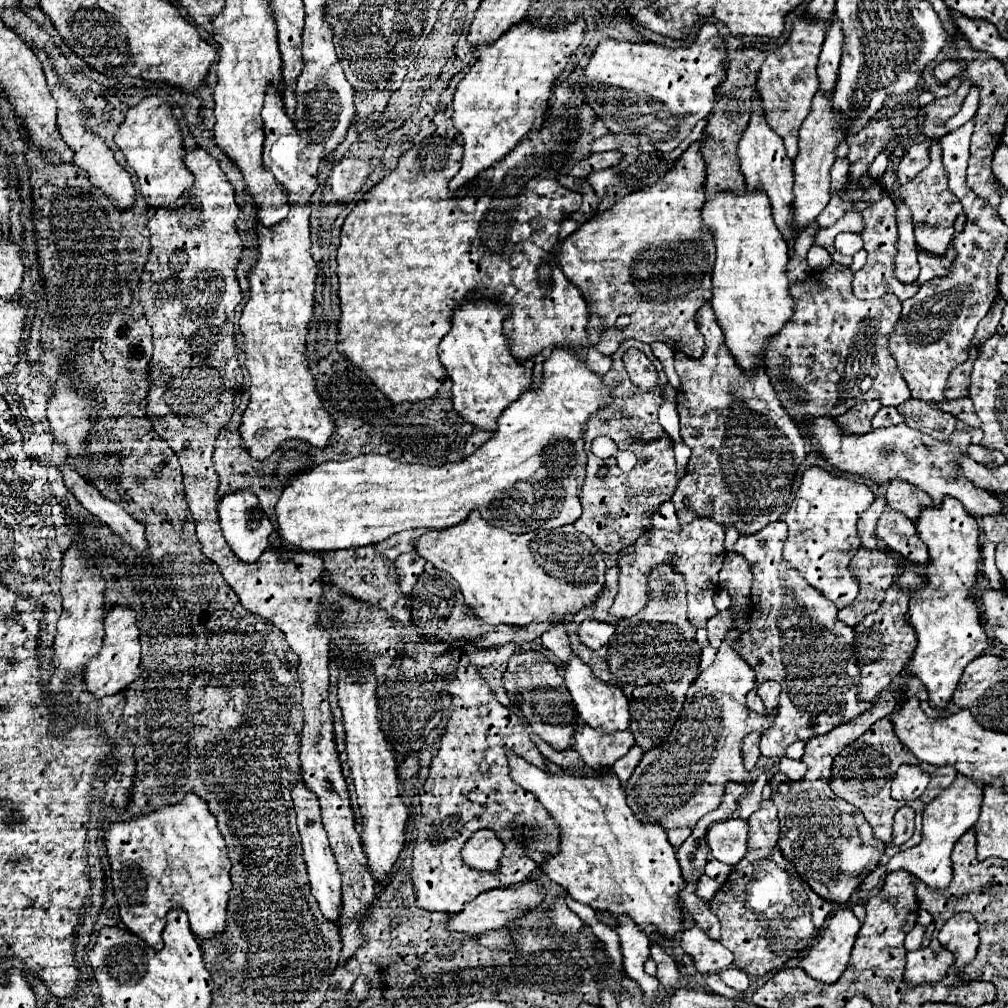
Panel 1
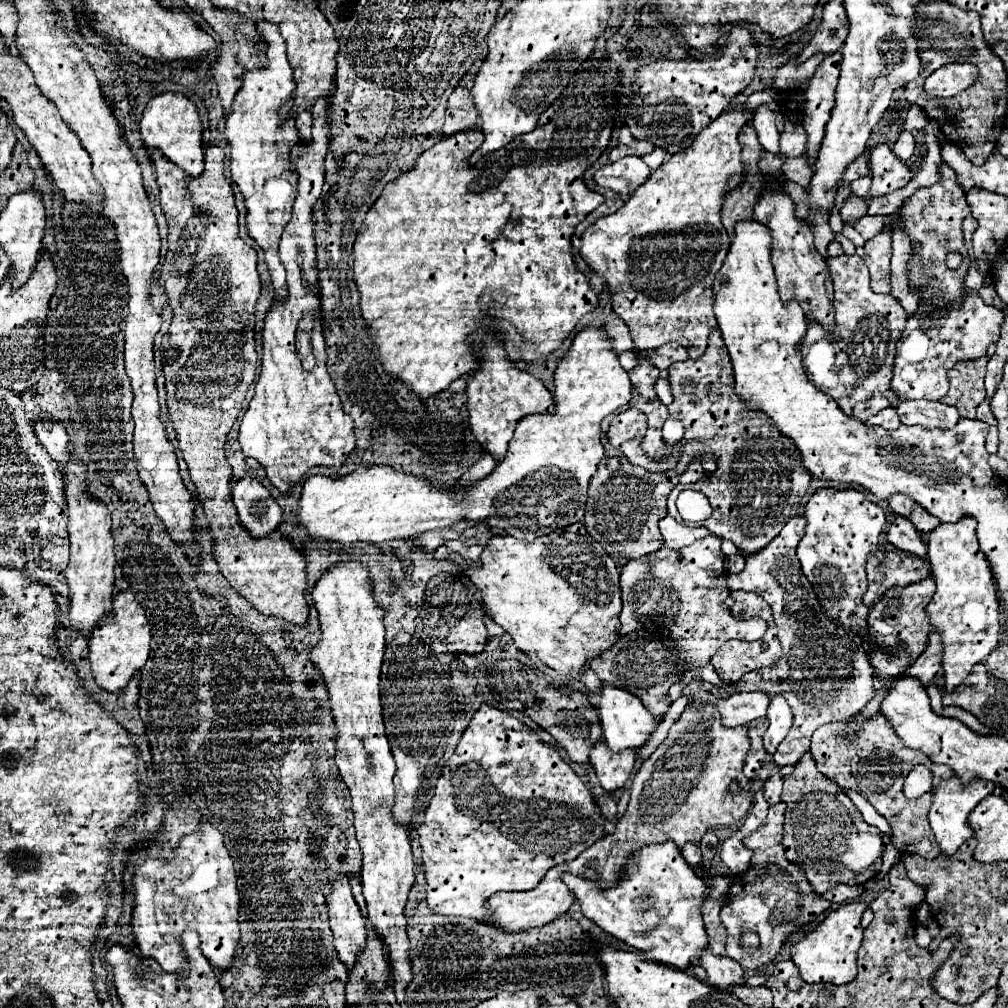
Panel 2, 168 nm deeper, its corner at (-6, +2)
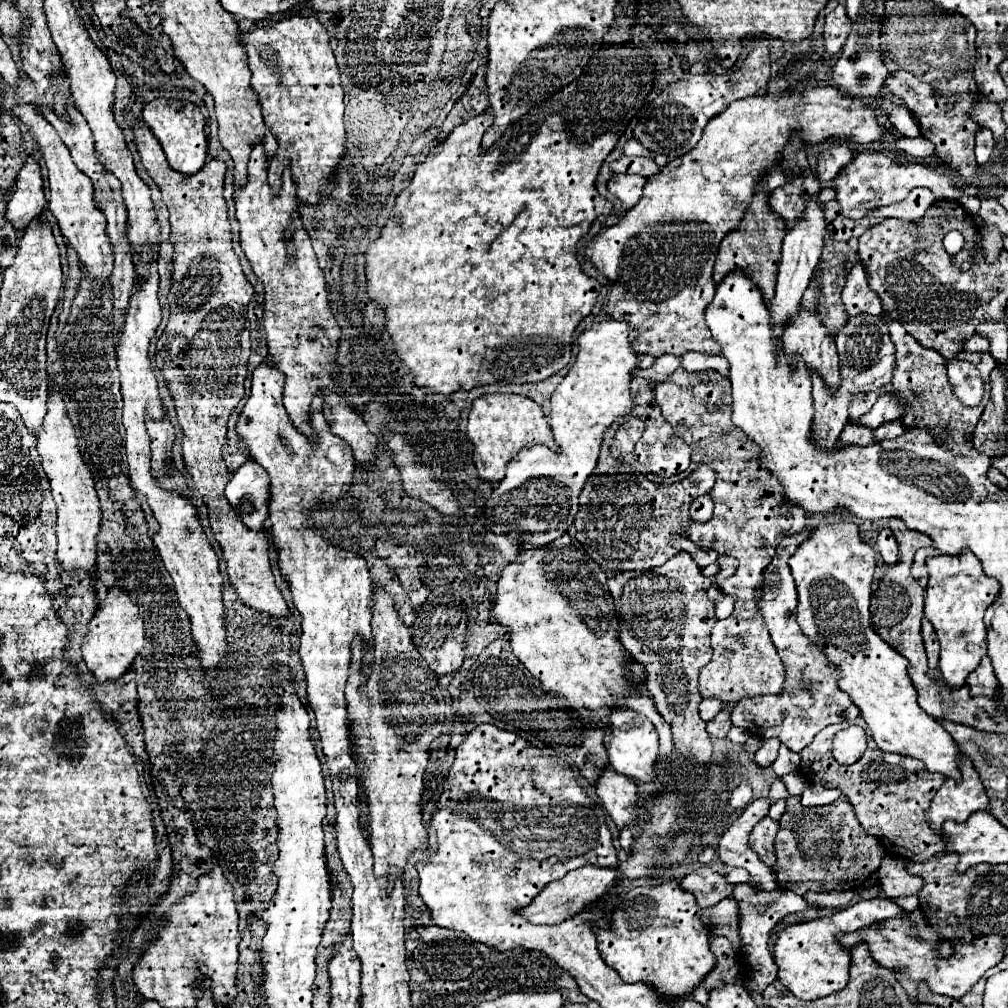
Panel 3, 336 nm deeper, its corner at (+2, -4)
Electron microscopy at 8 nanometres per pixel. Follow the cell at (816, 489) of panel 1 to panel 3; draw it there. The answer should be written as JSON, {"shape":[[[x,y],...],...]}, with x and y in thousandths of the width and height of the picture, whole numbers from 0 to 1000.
{"shape":[[[829,517],[825,521],[812,521],[782,557],[792,584],[792,620],[812,642],[817,644],[821,656],[831,660],[831,664],[835,666],[831,674],[833,684],[839,686],[843,693],[853,701],[853,709],[857,711],[869,739],[875,745],[893,747],[897,751],[909,751],[917,755],[923,767],[933,767],[937,771],[952,775],[950,739],[940,729],[940,725],[911,699],[909,684],[899,668],[901,656],[881,638],[877,638],[863,622],[863,608],[861,608],[865,588],[863,580],[867,576],[869,559],[871,551],[859,539],[855,539],[849,519]]]}

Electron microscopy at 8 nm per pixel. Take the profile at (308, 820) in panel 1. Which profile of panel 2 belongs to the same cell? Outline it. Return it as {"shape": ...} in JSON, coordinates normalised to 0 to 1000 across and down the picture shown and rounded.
{"shape":[[[343,870],[329,876],[329,886],[325,888],[327,920],[331,926],[331,939],[343,961],[353,957],[355,947],[363,939],[363,916],[349,890],[349,882]]]}

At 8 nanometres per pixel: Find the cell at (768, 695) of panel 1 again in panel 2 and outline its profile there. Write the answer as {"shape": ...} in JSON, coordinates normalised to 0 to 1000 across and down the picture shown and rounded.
{"shape":[[[774,689],[766,691],[760,711],[764,715],[764,721],[758,729],[758,743],[760,743],[760,747],[768,749],[766,745],[770,745],[770,741],[780,733],[780,729],[786,721],[786,707],[784,707],[780,693],[774,691]]]}

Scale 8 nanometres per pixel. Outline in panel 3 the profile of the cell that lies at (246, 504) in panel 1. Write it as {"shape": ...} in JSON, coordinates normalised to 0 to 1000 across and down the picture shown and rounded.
{"shape":[[[244,457],[226,477],[224,495],[246,525],[262,527],[266,513],[266,471],[258,461]]]}

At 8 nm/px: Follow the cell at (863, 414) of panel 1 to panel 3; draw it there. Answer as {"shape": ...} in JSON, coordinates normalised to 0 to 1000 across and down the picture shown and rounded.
{"shape":[[[865,388],[865,390],[859,390],[859,392],[849,392],[845,402],[843,402],[843,414],[851,416],[857,410],[861,410],[865,406],[867,398],[871,396],[871,392],[873,392],[873,388]]]}

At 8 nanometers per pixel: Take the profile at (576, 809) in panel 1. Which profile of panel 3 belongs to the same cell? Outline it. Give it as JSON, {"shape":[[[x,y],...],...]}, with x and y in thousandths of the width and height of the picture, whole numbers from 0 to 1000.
{"shape":[[[671,872],[649,880],[631,880],[617,888],[603,914],[603,922],[591,922],[593,941],[599,953],[623,975],[643,973],[665,991],[679,989],[710,955],[702,939],[702,922],[694,914],[694,900],[687,886],[675,882]]]}

